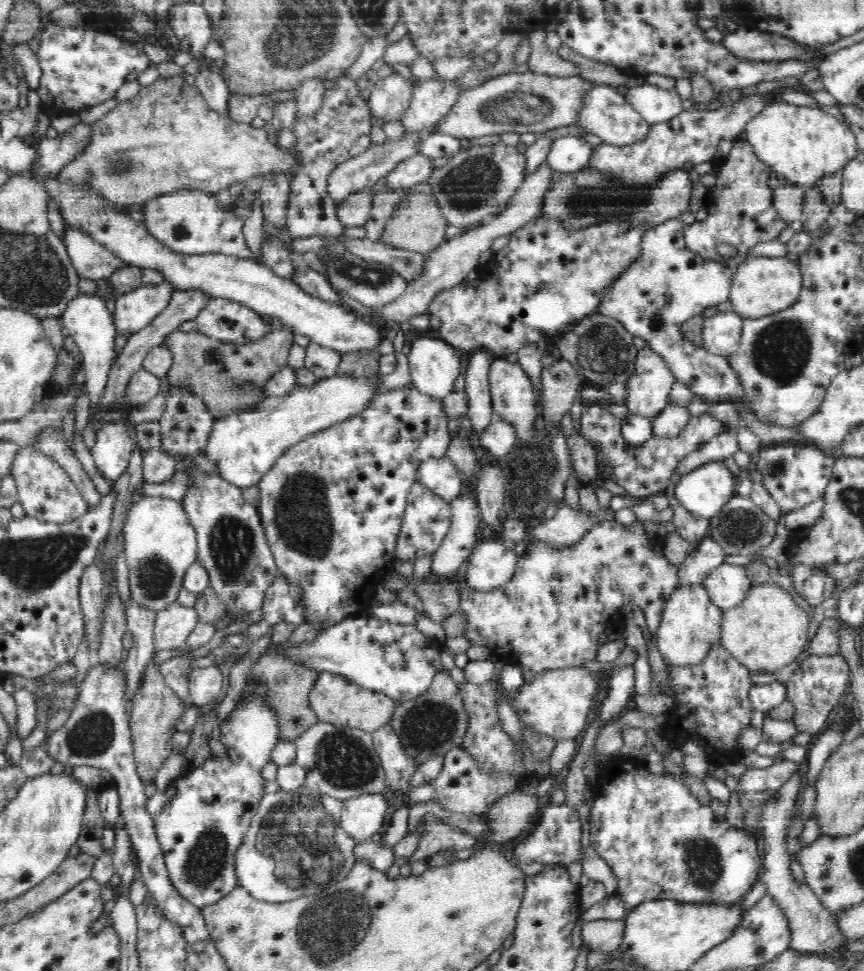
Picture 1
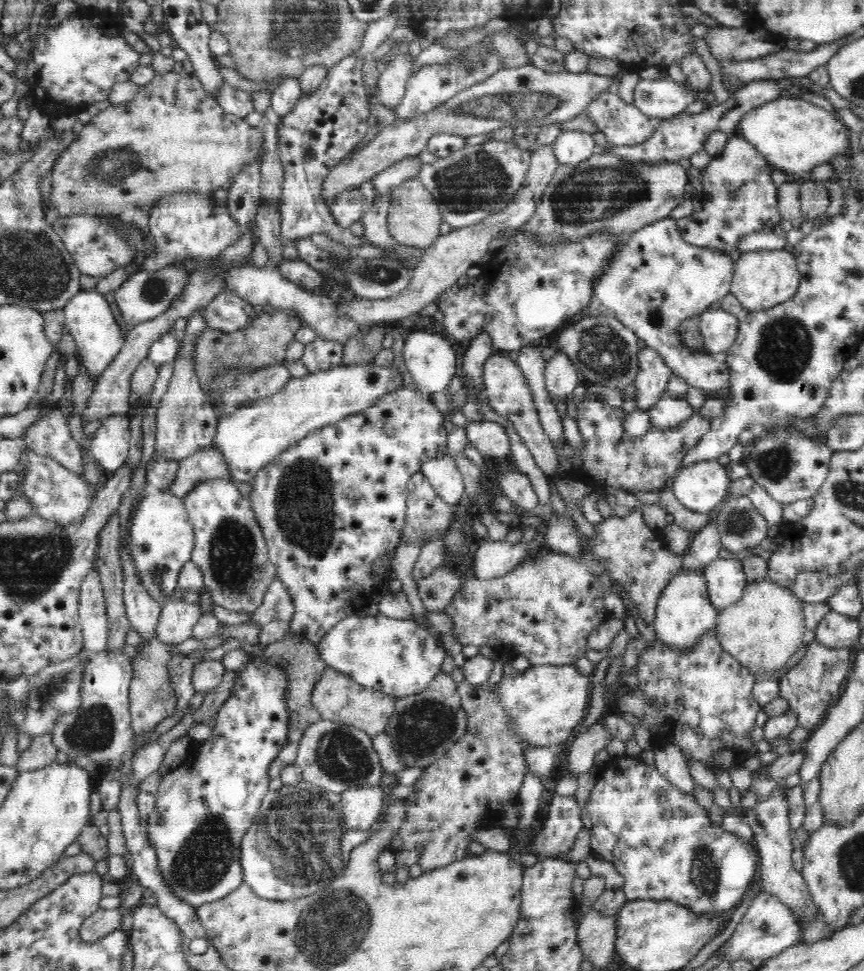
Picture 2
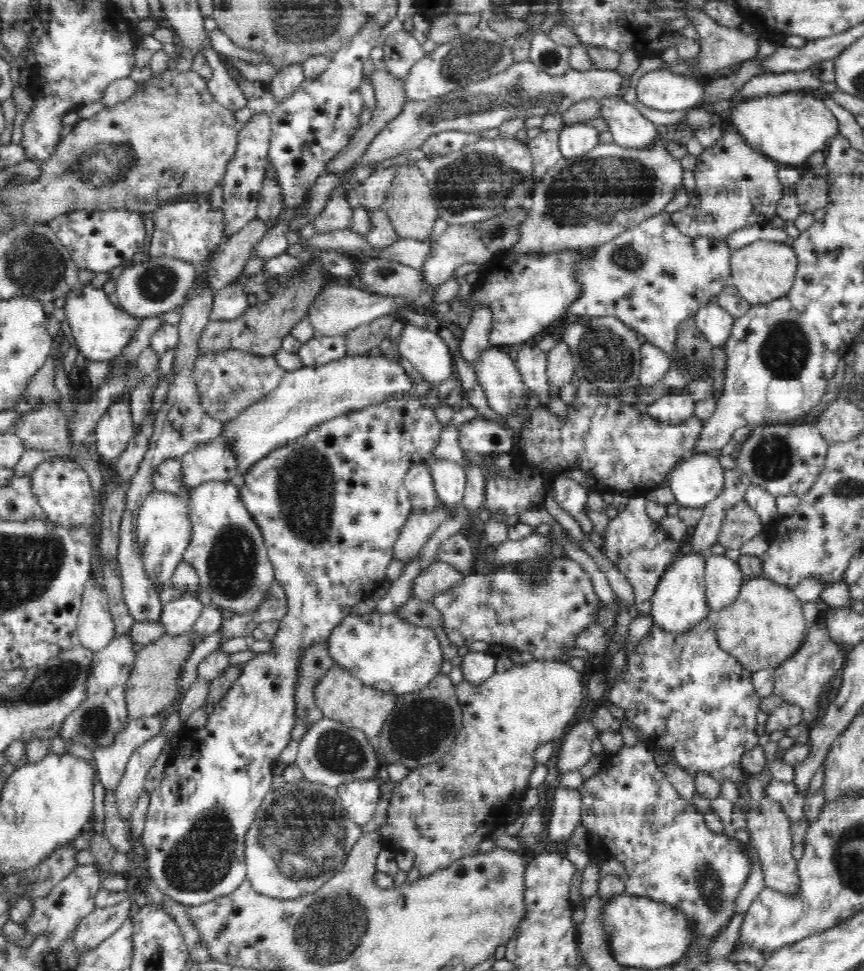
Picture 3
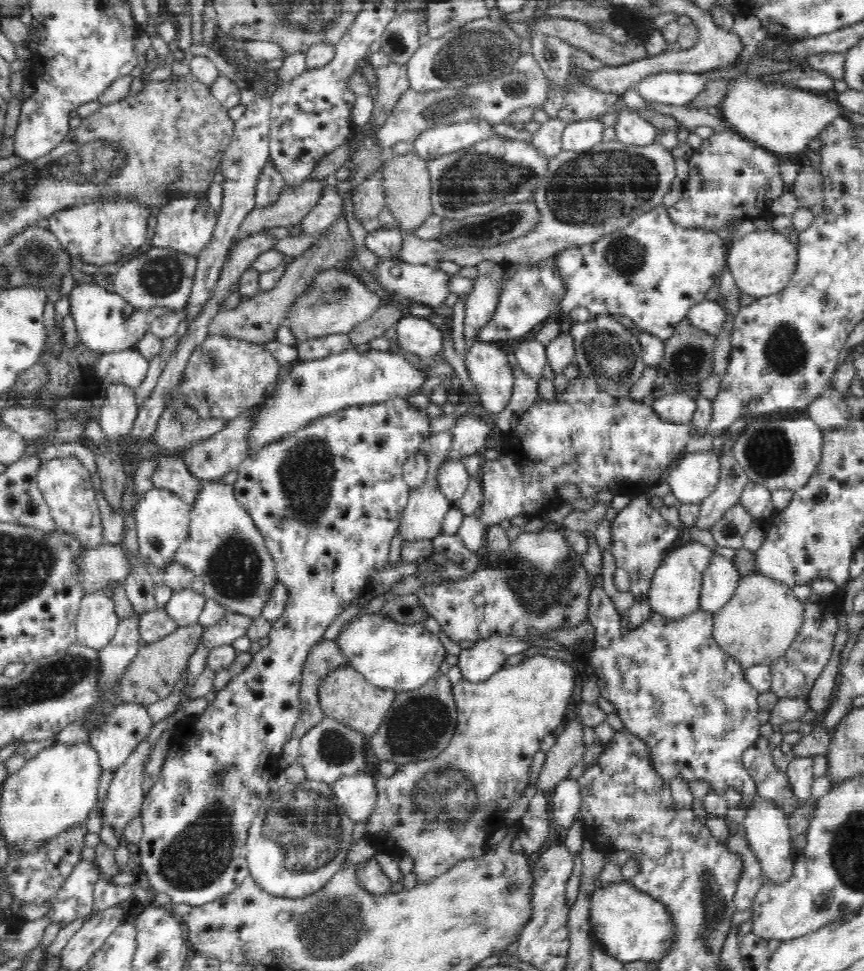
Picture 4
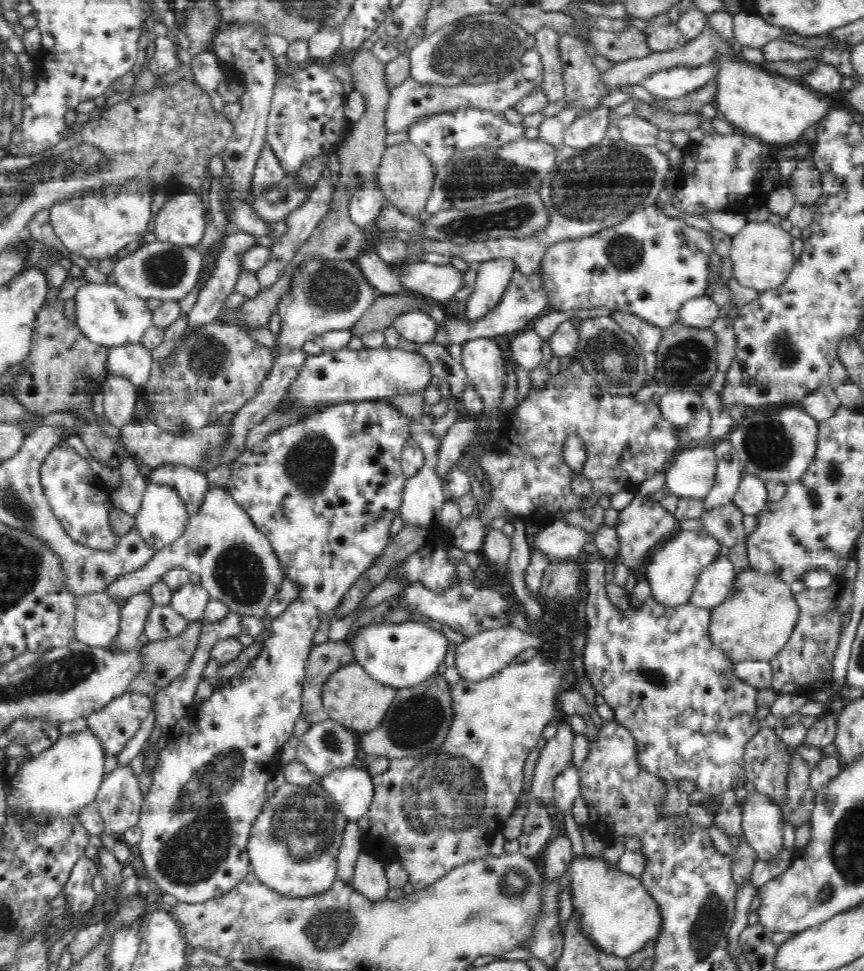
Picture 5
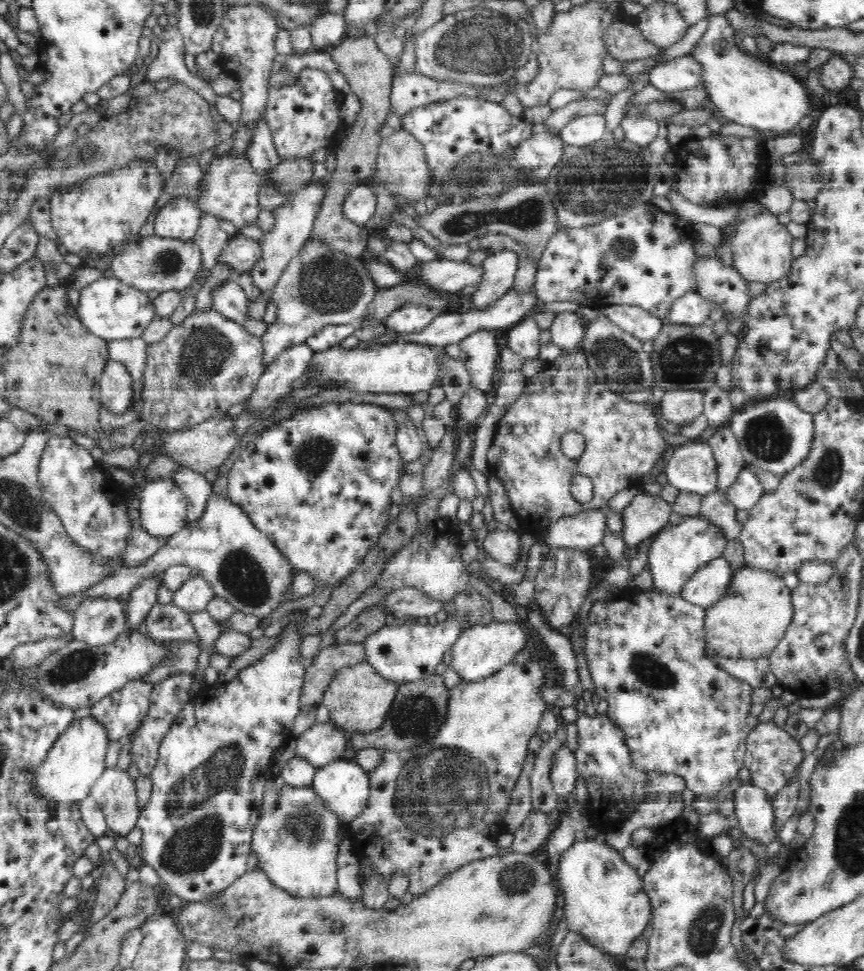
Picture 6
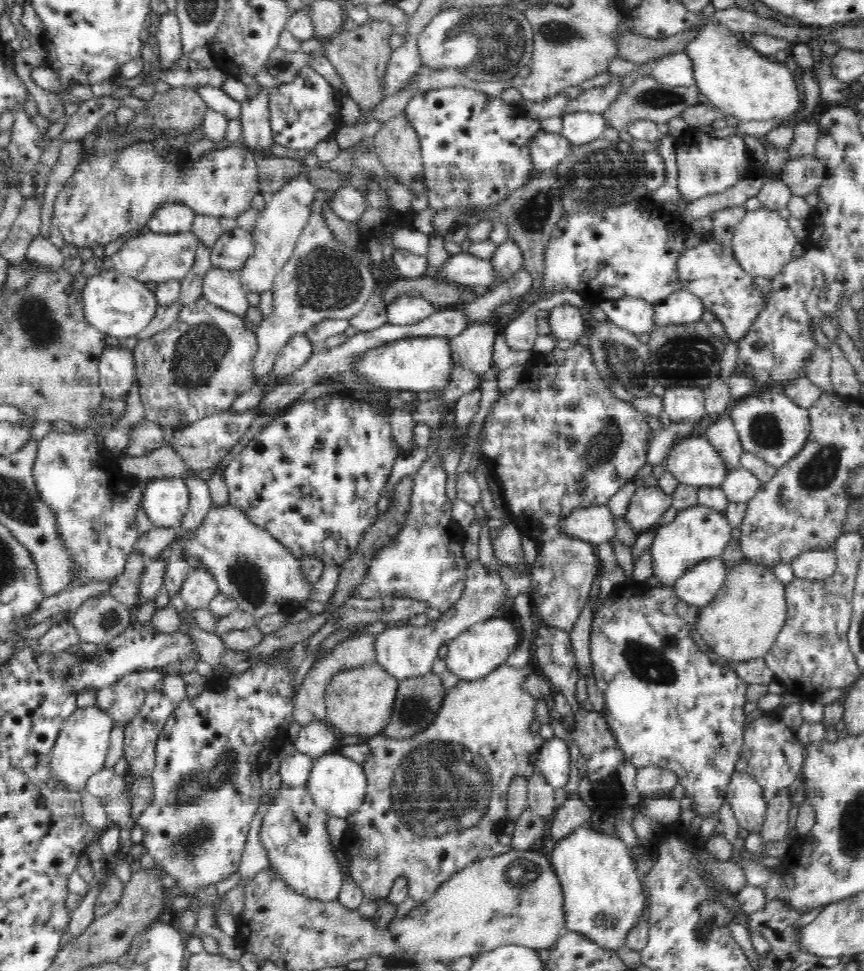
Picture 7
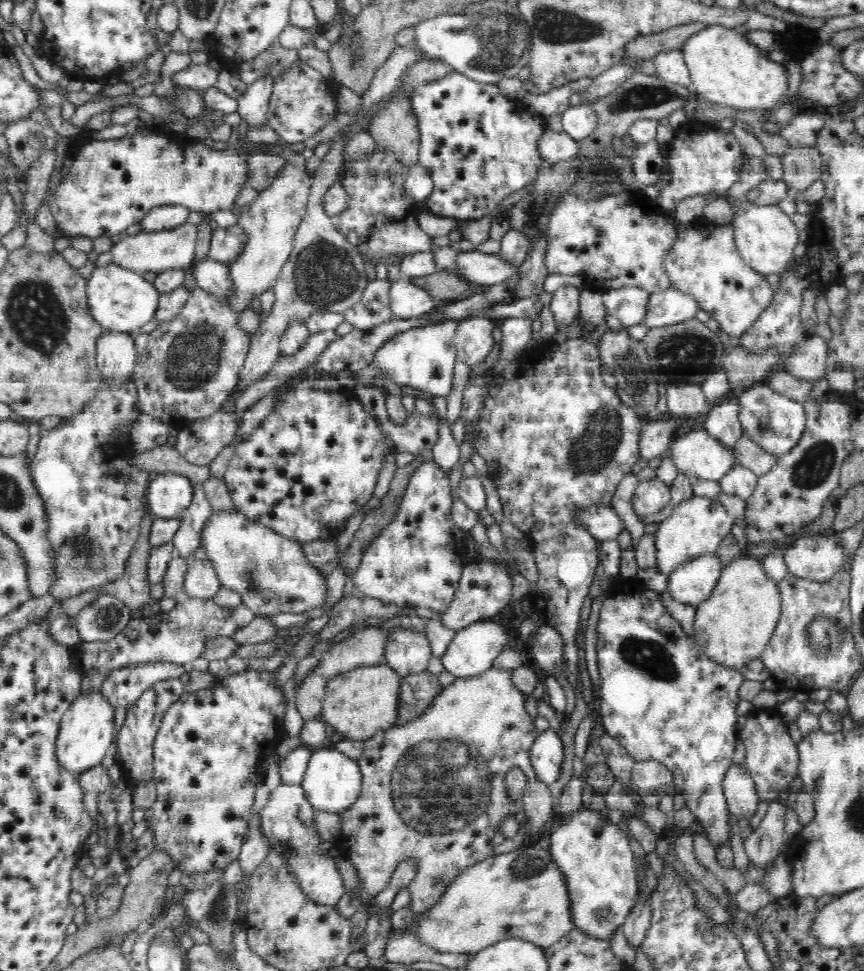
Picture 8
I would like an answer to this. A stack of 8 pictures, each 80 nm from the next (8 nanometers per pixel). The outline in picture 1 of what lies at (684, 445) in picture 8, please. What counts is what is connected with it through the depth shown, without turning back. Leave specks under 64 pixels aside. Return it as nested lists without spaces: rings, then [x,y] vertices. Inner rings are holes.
[[[724,459],[707,462],[678,482],[675,496],[696,517],[716,516],[734,496],[738,483]]]

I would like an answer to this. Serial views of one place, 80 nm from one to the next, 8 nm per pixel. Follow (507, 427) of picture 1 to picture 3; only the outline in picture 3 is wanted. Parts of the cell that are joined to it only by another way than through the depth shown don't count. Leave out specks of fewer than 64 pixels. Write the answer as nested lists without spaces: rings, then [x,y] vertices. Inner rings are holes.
[[[477,418],[460,425],[460,444],[463,450],[484,454],[510,454],[512,436],[502,425]]]

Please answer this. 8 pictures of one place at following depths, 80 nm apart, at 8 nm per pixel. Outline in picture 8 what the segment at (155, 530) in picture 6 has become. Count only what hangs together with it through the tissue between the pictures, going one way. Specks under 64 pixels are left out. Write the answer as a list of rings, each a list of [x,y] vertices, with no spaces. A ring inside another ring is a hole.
[[[166,474],[166,476],[153,476],[148,483],[146,497],[147,512],[150,512],[154,520],[173,521],[180,519],[181,514],[190,506],[193,496],[193,485],[188,478],[178,474]]]

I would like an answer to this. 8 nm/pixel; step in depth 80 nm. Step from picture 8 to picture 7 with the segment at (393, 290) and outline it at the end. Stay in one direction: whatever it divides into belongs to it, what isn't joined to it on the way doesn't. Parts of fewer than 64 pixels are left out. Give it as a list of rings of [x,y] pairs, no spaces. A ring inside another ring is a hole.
[[[404,298],[385,311],[388,325],[412,326],[430,318],[437,310],[422,299]]]

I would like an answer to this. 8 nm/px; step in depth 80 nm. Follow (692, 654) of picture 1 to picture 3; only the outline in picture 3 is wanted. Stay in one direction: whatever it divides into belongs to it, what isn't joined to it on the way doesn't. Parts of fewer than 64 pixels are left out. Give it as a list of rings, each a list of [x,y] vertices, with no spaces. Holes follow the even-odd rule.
[[[684,552],[664,574],[652,597],[653,627],[662,630],[667,636],[674,636],[676,640],[694,632],[698,626],[715,620],[716,615],[709,607],[706,593],[704,558],[686,555]]]

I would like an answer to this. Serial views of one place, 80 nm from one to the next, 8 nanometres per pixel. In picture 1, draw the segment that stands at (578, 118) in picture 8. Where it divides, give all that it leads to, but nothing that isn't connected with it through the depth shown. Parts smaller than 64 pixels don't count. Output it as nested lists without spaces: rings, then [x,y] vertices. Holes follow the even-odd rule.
[[[576,136],[559,137],[552,141],[546,166],[554,177],[572,174],[586,167],[593,148]]]

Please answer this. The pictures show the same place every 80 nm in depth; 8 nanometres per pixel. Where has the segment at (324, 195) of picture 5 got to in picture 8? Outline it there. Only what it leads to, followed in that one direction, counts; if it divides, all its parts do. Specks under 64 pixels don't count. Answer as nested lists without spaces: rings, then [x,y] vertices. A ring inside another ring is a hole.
[[[288,165],[268,190],[259,193],[259,197],[250,205],[249,213],[238,220],[238,224],[249,234],[249,241],[247,250],[241,254],[235,263],[229,266],[236,289],[235,299],[231,302],[232,309],[241,313],[247,308],[252,298],[258,297],[274,286],[278,274],[290,258],[294,235],[306,216],[306,205],[309,201],[312,185],[312,176],[303,167]]]

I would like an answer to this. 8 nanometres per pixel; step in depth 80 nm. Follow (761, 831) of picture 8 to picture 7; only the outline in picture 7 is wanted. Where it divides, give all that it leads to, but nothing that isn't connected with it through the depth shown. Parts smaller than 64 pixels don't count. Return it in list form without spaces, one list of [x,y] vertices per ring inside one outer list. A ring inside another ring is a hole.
[[[788,786],[769,800],[769,817],[766,818],[765,833],[762,834],[764,840],[773,842],[788,839],[787,830],[793,794]]]

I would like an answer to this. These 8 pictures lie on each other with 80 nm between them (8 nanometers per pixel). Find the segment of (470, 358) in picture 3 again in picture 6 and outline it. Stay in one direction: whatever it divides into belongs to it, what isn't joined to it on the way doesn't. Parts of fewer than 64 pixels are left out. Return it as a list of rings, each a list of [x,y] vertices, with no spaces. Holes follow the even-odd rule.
[[[502,251],[486,257],[481,263],[482,278],[476,284],[476,291],[471,294],[472,311],[483,311],[490,308],[505,292],[512,288],[517,273],[518,256],[510,251]]]

